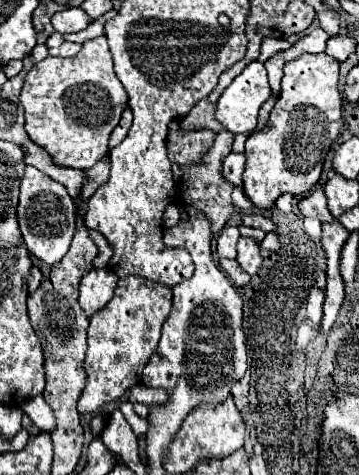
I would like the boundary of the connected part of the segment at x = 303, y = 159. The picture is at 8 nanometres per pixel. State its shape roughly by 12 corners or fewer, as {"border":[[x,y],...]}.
{"border":[[289,61],[245,143],[259,209],[319,181],[343,131],[339,63]]}

